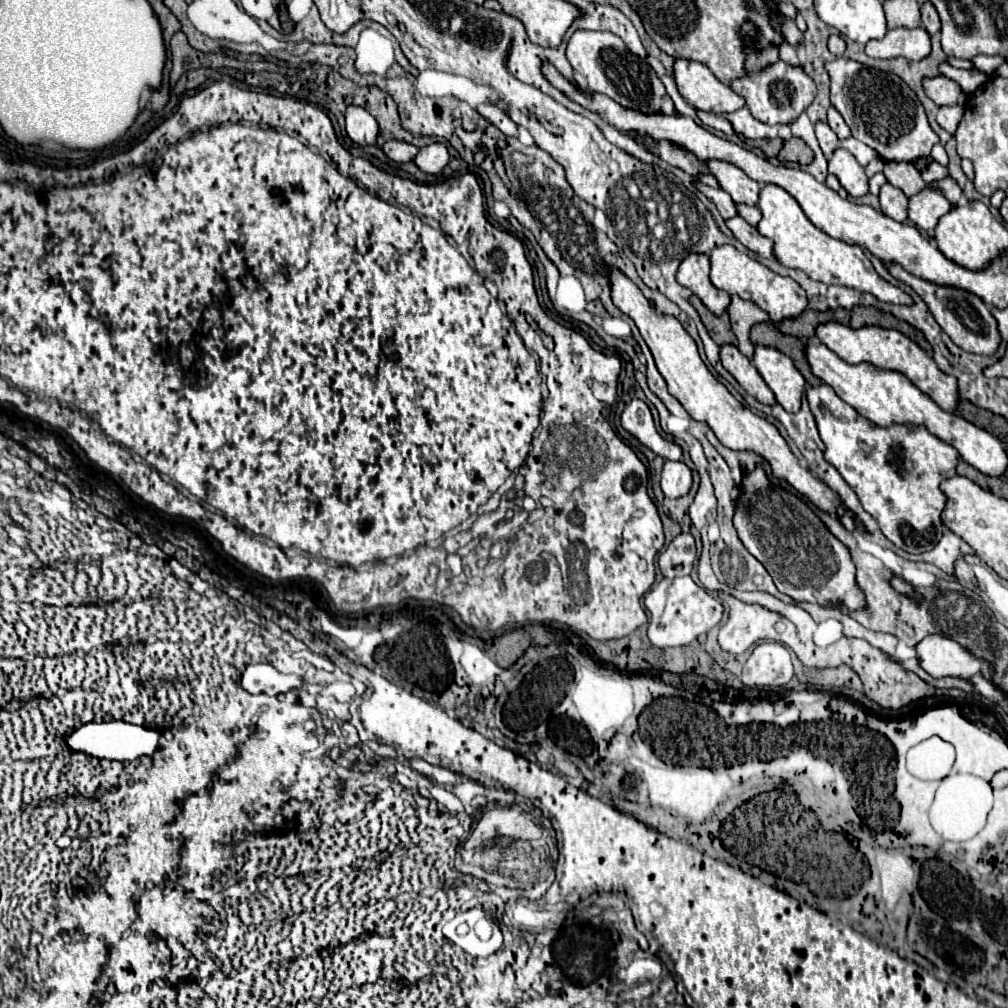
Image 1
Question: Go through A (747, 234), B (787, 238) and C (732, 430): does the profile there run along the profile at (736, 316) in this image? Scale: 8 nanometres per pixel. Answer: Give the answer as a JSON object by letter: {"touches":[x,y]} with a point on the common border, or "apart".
{"A":"apart","B":"apart","C":"apart"}

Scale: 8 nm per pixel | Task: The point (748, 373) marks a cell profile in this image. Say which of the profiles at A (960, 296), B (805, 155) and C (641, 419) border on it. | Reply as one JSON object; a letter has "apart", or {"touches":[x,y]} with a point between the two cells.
{"A":"apart","B":"apart","C":"apart"}

